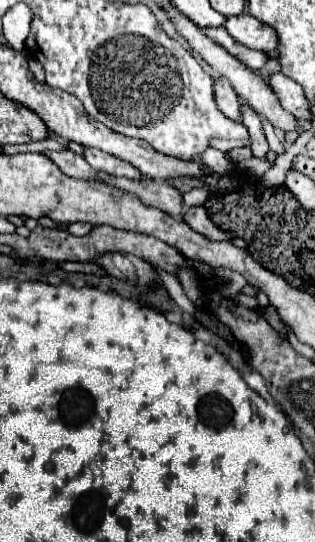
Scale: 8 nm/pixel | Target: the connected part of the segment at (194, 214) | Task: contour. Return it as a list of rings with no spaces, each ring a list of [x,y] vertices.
[[[200,205],[190,207],[190,209],[184,213],[184,223],[188,223],[194,231],[202,233],[204,237],[208,237],[208,239],[212,239],[212,241],[230,241],[230,239],[232,239],[230,233],[218,229],[218,227],[210,221],[206,209],[200,207]]]

